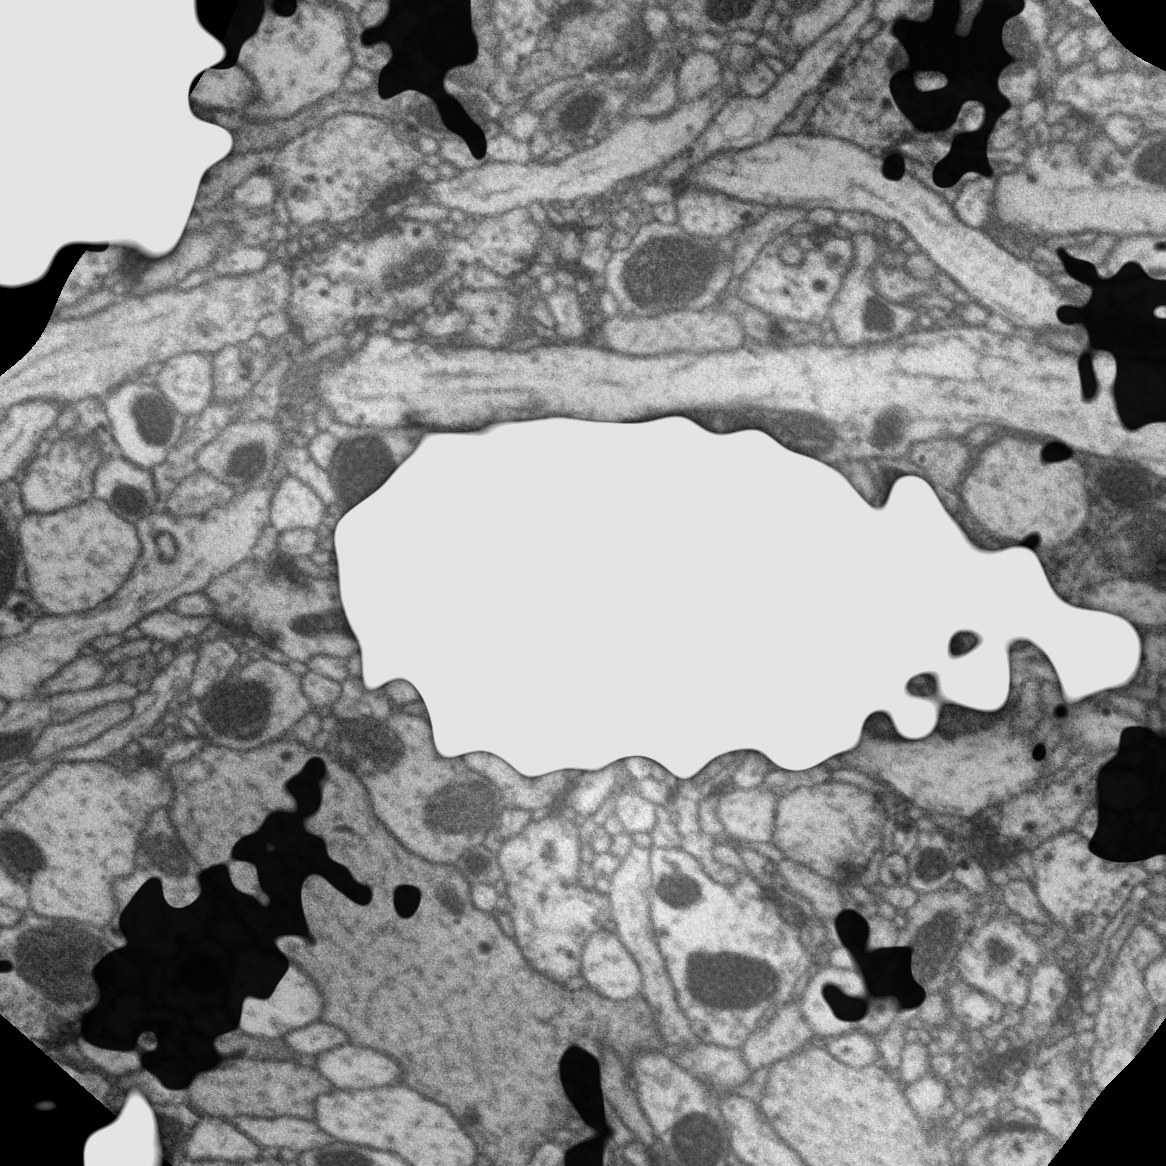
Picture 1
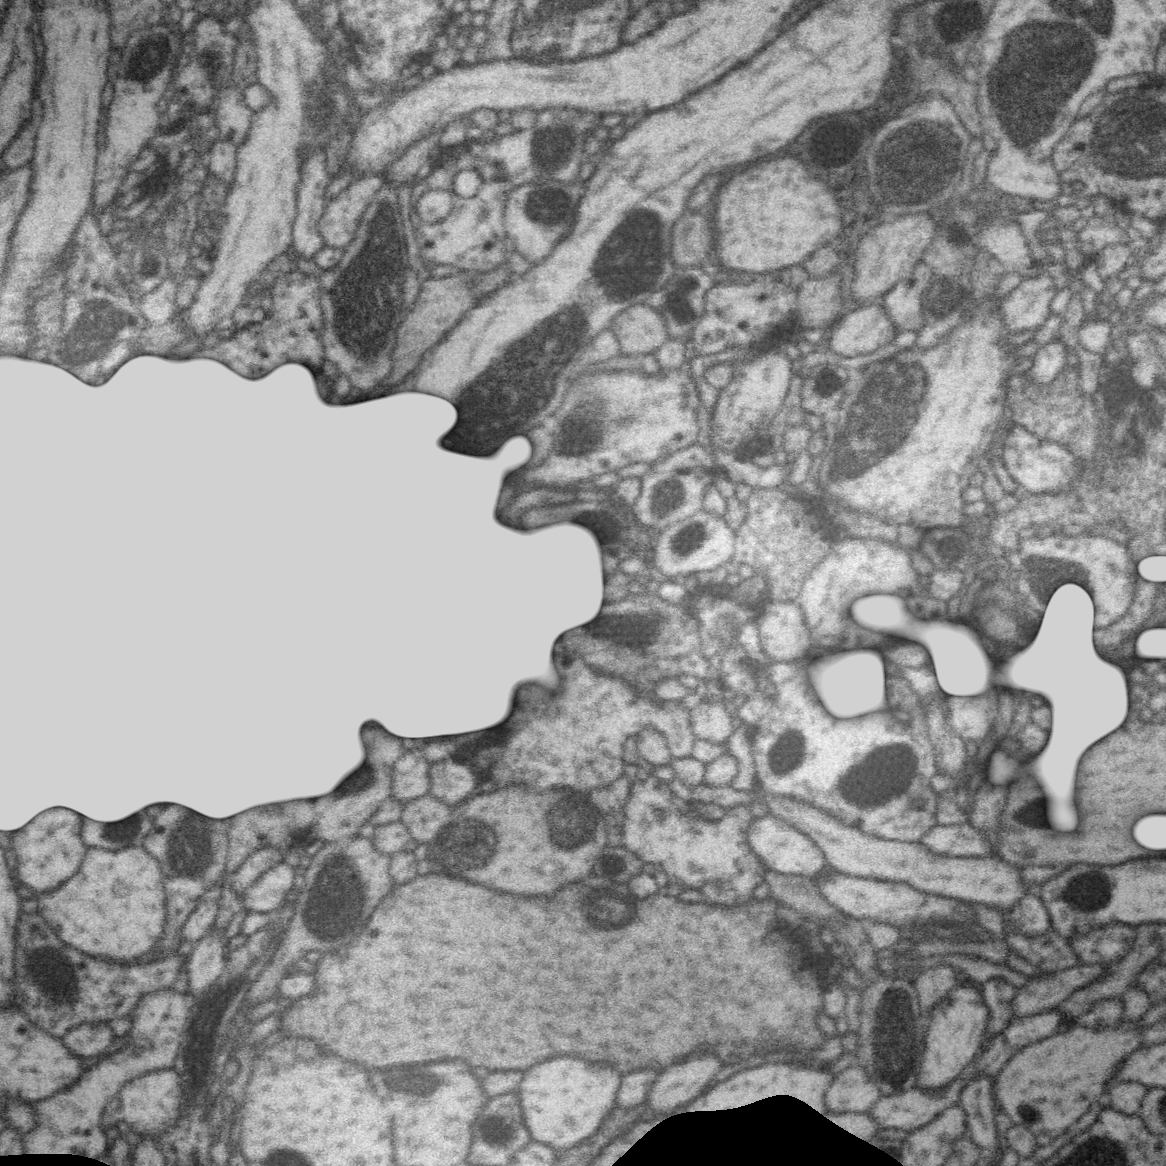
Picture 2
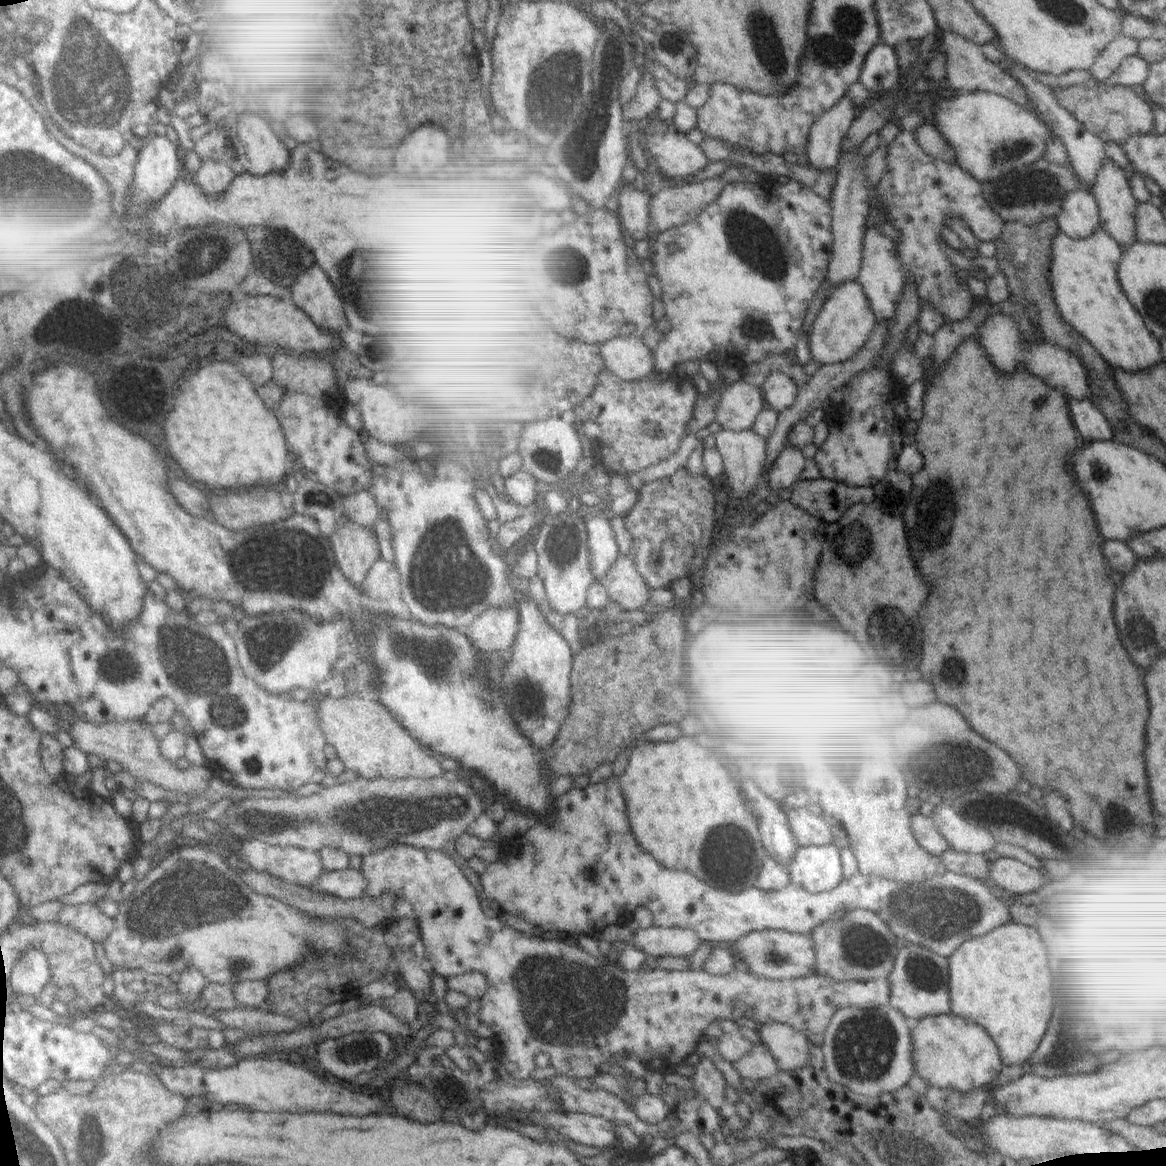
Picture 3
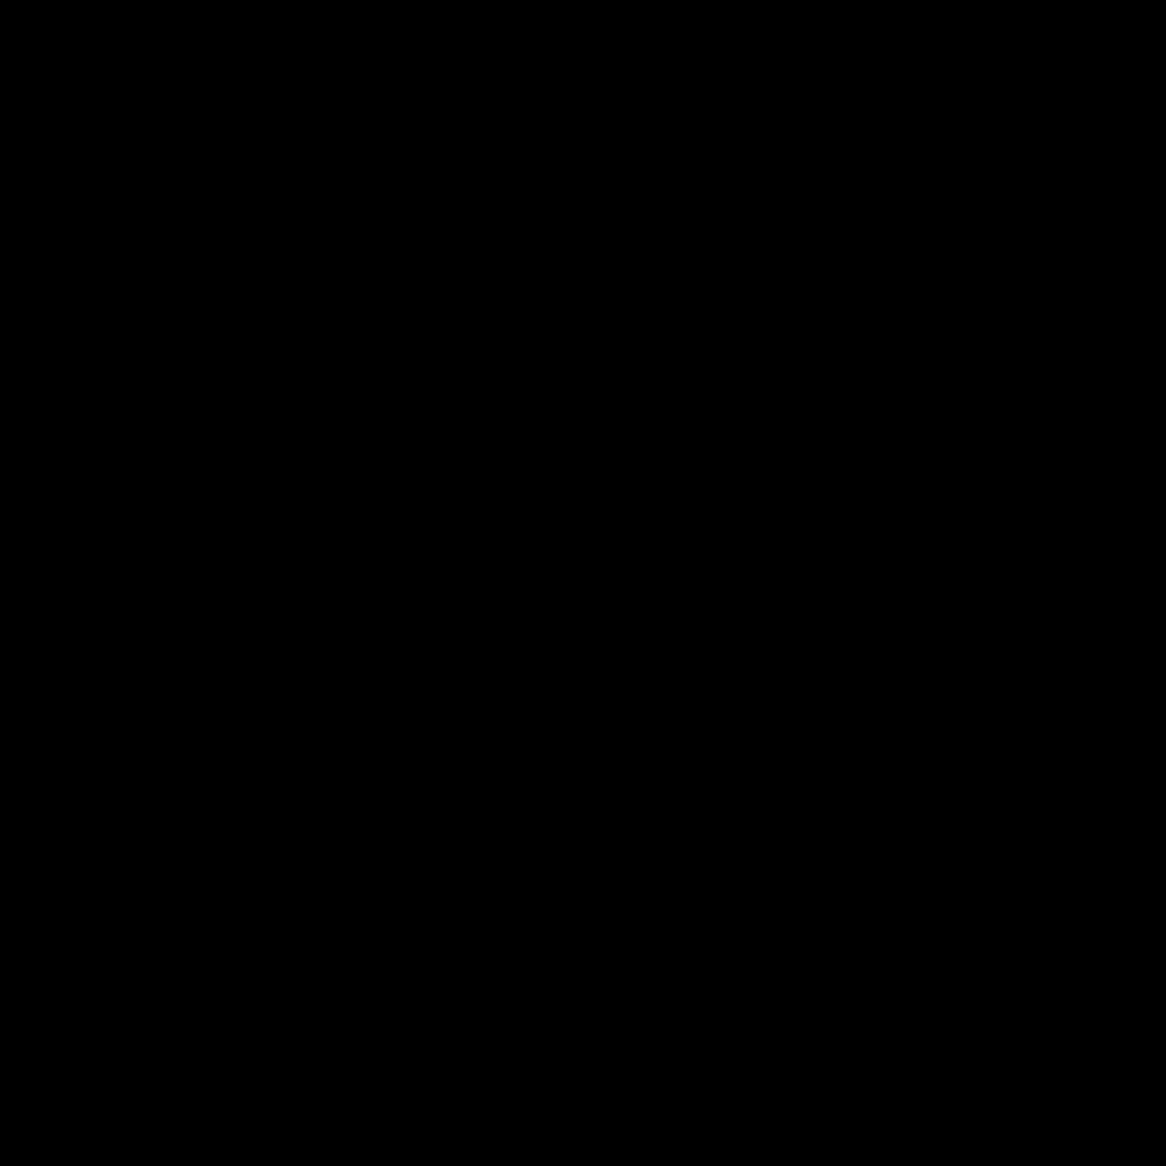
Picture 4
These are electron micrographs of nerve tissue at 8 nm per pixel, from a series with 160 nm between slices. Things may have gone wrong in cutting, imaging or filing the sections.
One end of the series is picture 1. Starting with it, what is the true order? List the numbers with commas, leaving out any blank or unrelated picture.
1, 2, 3

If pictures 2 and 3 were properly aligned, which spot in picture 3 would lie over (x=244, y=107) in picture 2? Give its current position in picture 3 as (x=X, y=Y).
(x=204, y=974)

